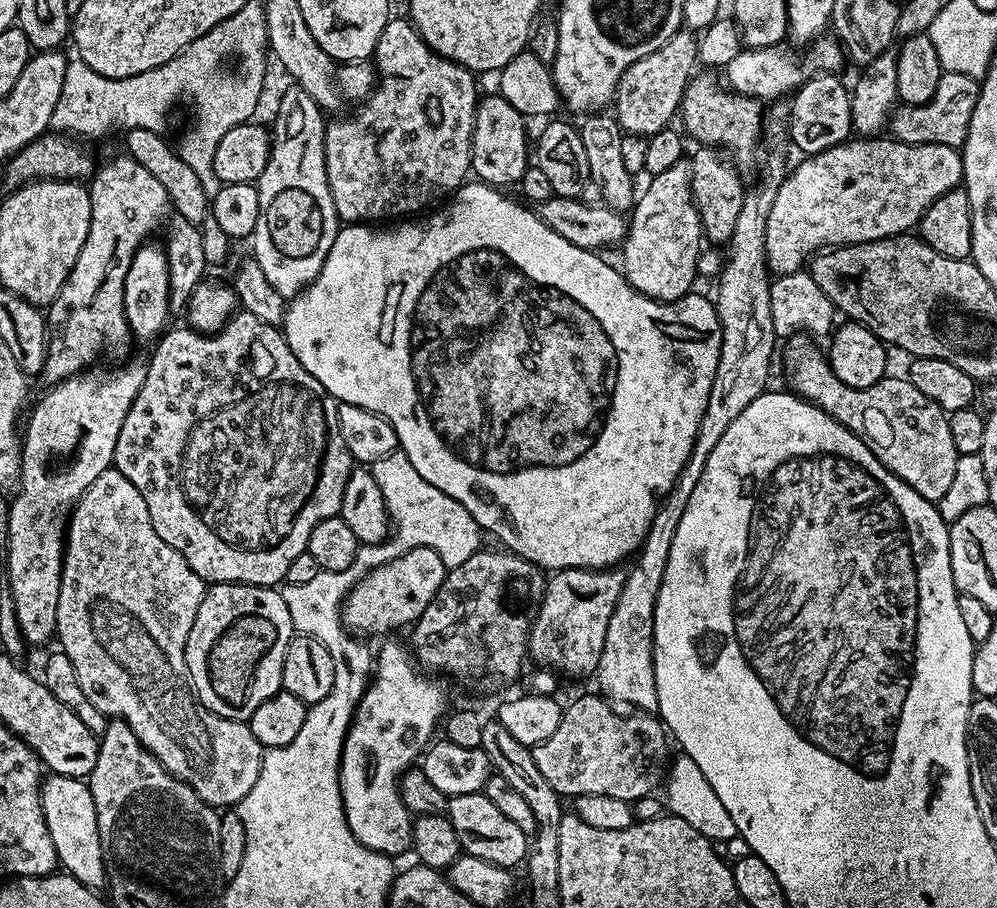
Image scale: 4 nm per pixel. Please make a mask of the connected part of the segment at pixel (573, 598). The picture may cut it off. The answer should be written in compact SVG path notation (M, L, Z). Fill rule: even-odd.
M564 568L547 581L544 600L536 612L536 620L528 635L528 656L536 659L537 665L557 674L568 676L588 676L595 673L602 658L602 646L606 646L606 628L610 626L610 616L624 589L625 573L615 568Z

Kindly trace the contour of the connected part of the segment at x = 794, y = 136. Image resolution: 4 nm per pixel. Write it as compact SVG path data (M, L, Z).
M821 72L808 77L799 88L795 89L792 100L792 113L786 119L786 132L790 144L800 151L800 154L813 156L822 150L830 150L844 143L853 135L852 98L849 85L840 81L839 75Z

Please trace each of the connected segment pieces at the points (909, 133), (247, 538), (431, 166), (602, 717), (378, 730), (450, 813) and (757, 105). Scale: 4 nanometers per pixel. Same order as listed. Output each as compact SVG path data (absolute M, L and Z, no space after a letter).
M941 71L938 90L934 98L925 104L901 103L890 117L890 132L904 144L937 144L963 149L966 134L970 130L970 118L974 115L974 106L978 106L980 81L966 74L954 74Z
M240 310L232 319L224 323L224 327L205 334L191 326L184 328L169 327L155 341L156 353L152 361L147 361L147 372L142 388L126 414L122 430L119 431L117 446L113 450L114 467L122 475L130 478L146 501L146 510L150 510L150 518L154 522L154 530L158 530L158 538L166 542L166 546L174 546L194 574L198 574L209 585L213 584L258 584L276 586L284 580L286 570L290 570L290 562L298 558L298 554L308 551L310 534L314 534L314 526L331 516L340 515L342 498L348 485L348 479L354 467L350 450L346 450L346 442L342 442L342 430L338 426L338 402L294 358L294 350L286 342L283 331L277 325L262 322L262 318L254 318L254 314Z
M390 18L378 34L376 51L374 53L374 67L378 77L375 88L368 96L367 100L359 105L360 108L353 116L344 116L341 120L336 120L327 125L324 129L324 153L326 154L326 174L330 182L330 190L334 198L336 214L341 221L348 224L362 224L365 222L380 222L376 220L388 220L391 216L408 216L411 212L420 212L423 208L431 209L435 200L440 200L443 196L451 197L469 179L472 172L472 131L476 125L476 106L478 95L476 96L477 77L469 68L463 68L460 64L440 56L418 34L418 30L413 26L411 19L396 20Z
M599 694L580 696L565 707L558 730L532 749L538 770L561 798L607 794L609 798L637 802L665 783L670 736L663 723L639 710L628 714L632 716L620 712Z
M407 643L382 645L374 660L374 675L344 739L340 793L346 822L362 846L383 856L399 858L412 848L414 816L404 804L400 778L424 756L445 719L444 688L436 680L421 671Z
M483 791L451 797L446 815L458 834L461 849L467 855L482 858L486 862L509 870L515 869L515 864L525 863L530 837L522 834L517 824L510 822L510 818L506 818L506 814L502 814L502 810L498 810L498 806L494 806L494 802L490 802L490 798L486 798Z
M704 70L688 81L678 113L679 119L684 119L683 131L689 137L692 135L697 145L729 148L733 156L731 159L737 165L744 164L755 154L766 128L766 115L760 109L763 108L761 101L754 96L743 96L729 90L721 81L720 85L711 74L711 71Z

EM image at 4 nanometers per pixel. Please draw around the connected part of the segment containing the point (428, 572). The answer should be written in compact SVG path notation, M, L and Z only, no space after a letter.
M415 548L372 569L361 576L344 599L344 607L340 609L344 627L357 637L369 638L380 636L383 632L392 632L395 628L407 629L415 625L426 606L430 606L436 597L436 591L442 586L445 575L442 558L429 548Z

